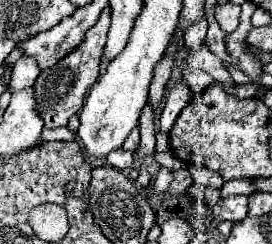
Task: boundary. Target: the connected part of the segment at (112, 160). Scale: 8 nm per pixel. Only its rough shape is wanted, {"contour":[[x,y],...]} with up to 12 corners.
{"contour":[[116,149],[106,157],[112,167],[126,169],[134,163],[134,153]]}

